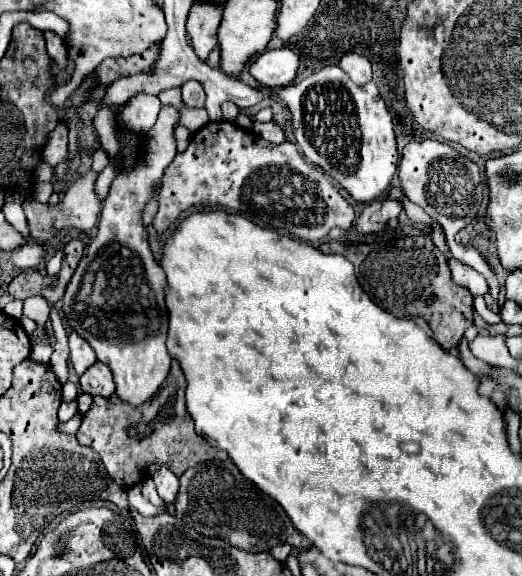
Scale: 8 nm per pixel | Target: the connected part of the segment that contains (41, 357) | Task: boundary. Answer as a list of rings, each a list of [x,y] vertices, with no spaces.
[[[44,335],[44,343],[36,343],[36,345],[32,347],[30,361],[36,361],[36,363],[42,363],[42,365],[48,365],[48,363],[50,363],[50,355],[52,355],[50,335]]]

